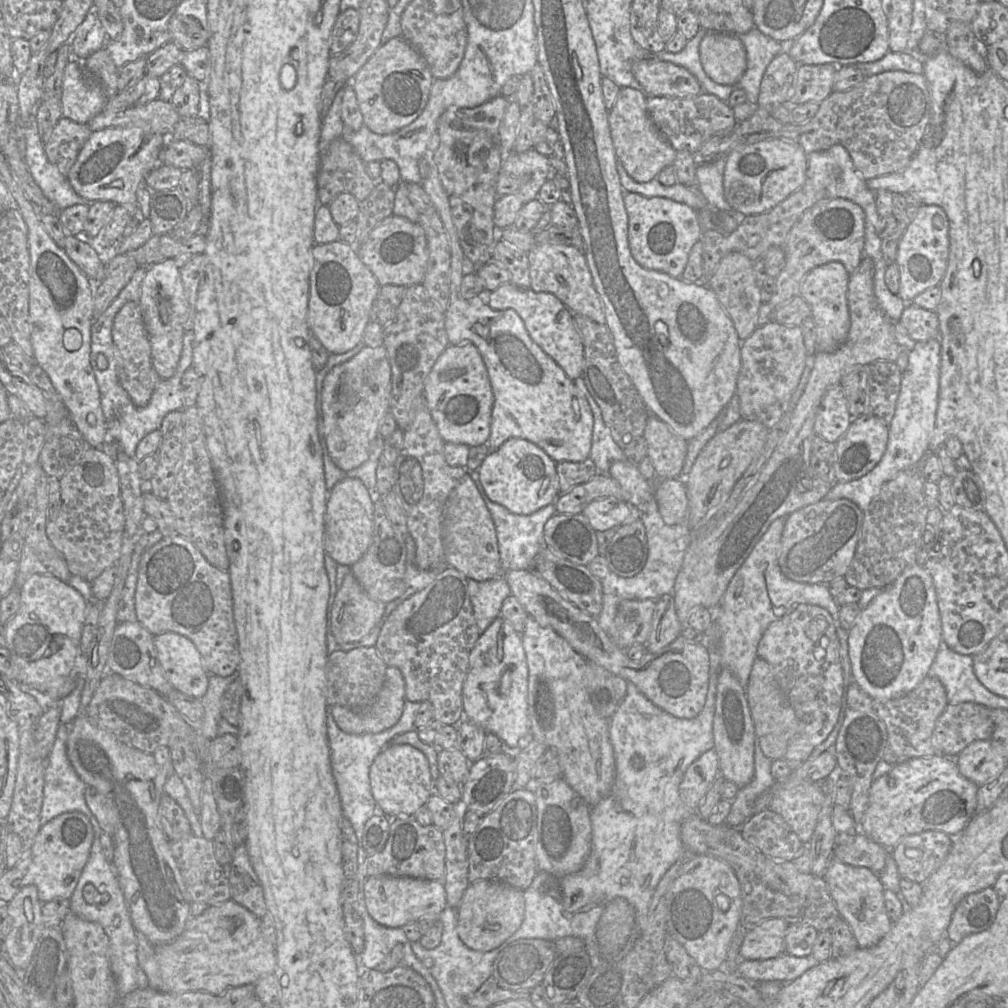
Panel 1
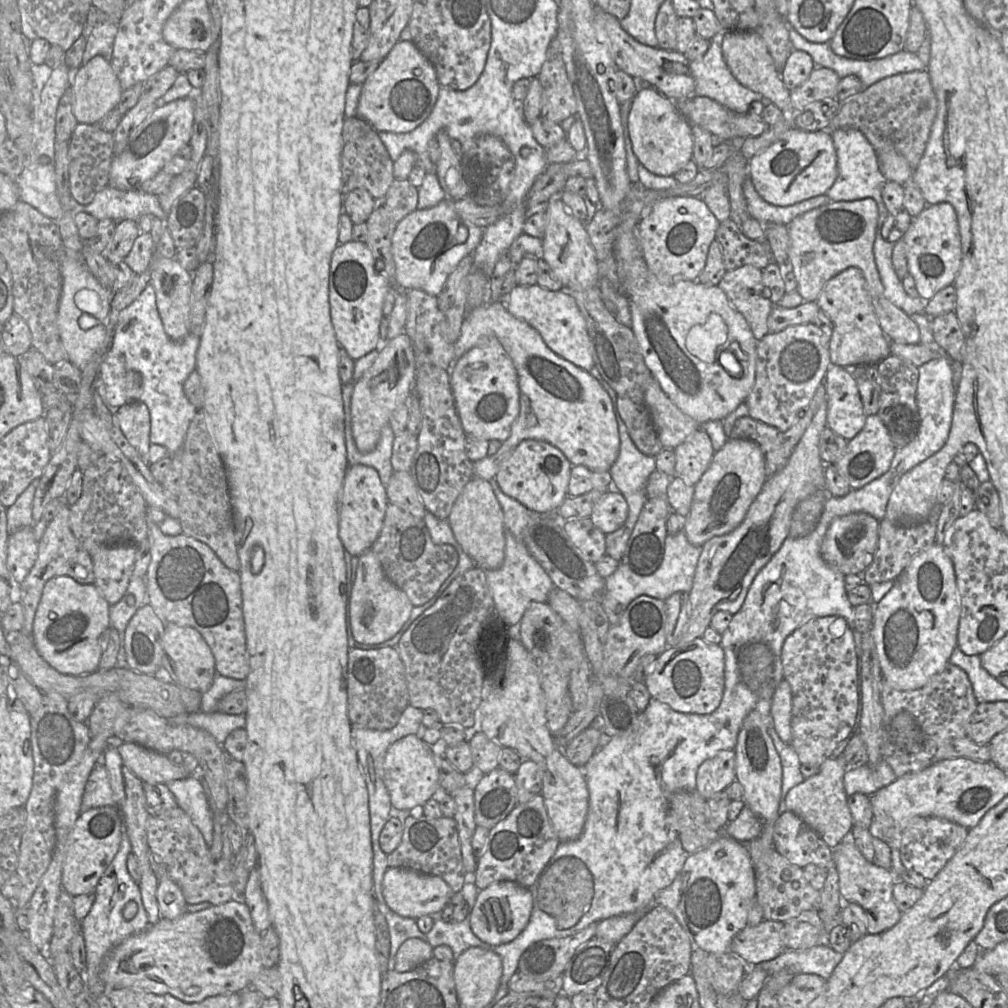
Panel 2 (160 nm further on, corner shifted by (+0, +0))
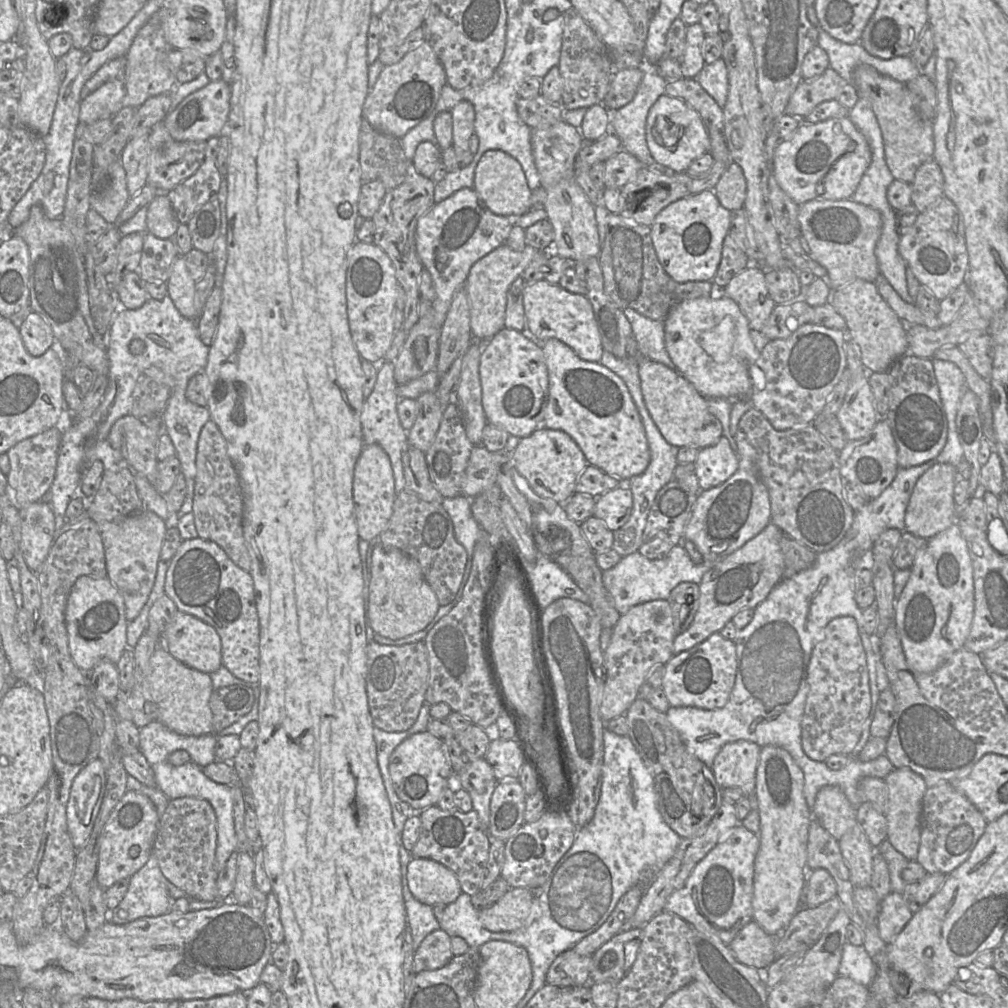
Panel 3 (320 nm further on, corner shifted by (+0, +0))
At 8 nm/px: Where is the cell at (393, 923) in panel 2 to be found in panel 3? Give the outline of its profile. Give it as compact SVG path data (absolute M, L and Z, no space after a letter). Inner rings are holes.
M405 877L402 885L407 924L413 949L416 950L429 933L439 928L439 922L434 916L433 906L423 904L413 897Z

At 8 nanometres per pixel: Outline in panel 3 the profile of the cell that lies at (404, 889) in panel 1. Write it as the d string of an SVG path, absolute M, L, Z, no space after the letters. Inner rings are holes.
M413 857L407 866L406 879L413 897L429 906L448 905L462 893L456 875L431 859Z

